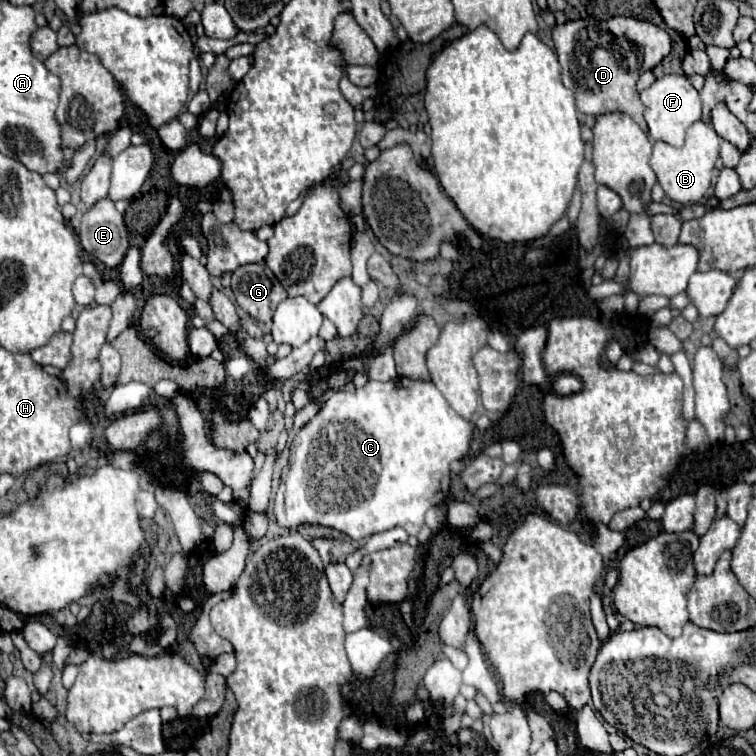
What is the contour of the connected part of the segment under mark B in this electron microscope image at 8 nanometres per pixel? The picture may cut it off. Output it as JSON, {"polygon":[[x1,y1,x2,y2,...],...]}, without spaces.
{"polygon":[[698,120,688,128,686,144,682,148,674,148,660,140,654,144,650,166,656,172,656,178,670,200,680,202,680,204,696,204,708,194,710,184,712,184,712,170,718,160,720,142,722,138,716,134,710,122]]}

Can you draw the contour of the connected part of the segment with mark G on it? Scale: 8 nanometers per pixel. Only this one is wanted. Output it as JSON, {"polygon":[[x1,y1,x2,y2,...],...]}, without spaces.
{"polygon":[[244,264,236,268,230,288,240,308,262,324,272,320,272,312,286,298,282,284,266,264]]}

